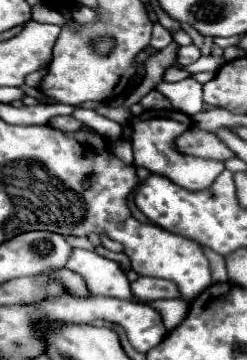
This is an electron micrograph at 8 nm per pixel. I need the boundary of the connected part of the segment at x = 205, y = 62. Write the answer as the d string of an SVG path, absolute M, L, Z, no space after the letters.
M210 55L201 56L196 62L186 67L183 67L177 61L175 62L174 66L195 74L204 71L217 72L225 63L226 61L223 57L215 57Z

